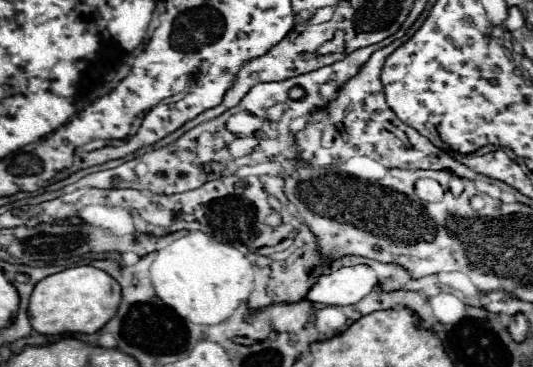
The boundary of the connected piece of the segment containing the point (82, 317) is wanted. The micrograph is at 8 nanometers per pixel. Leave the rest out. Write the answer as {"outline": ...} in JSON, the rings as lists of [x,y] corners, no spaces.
{"outline":[[[81,265],[81,267],[69,267],[67,271],[59,271],[55,275],[49,275],[41,279],[29,299],[29,319],[35,331],[43,335],[61,335],[61,333],[95,333],[99,331],[115,313],[121,301],[121,285],[103,269],[97,269],[93,265]]]}

